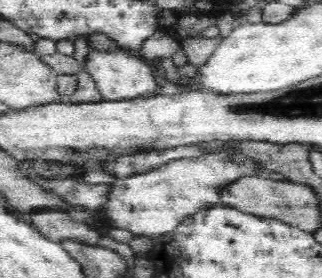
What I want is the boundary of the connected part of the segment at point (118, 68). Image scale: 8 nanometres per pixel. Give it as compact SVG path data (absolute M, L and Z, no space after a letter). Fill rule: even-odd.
M90 52L82 64L94 79L97 90L103 96L105 104L122 104L125 101L135 101L153 97L157 84L151 68L143 60L127 52Z

